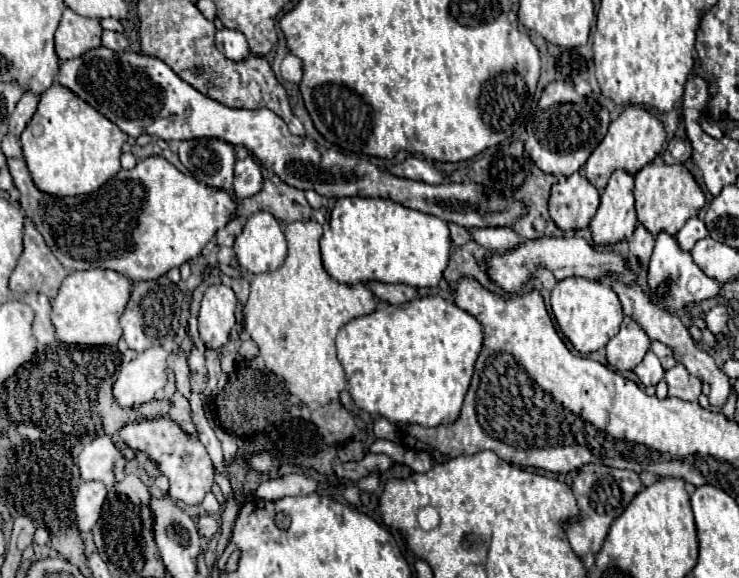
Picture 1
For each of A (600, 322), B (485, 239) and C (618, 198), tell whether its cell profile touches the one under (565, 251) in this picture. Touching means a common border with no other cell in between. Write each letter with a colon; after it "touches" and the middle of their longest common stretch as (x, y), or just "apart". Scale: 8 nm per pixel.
A: touches (578, 276)
B: touches (509, 251)
C: touches (599, 247)

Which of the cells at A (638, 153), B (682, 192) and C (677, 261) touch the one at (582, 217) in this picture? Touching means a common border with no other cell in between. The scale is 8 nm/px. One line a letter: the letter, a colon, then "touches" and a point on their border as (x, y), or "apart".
A: touches (591, 183)
B: apart
C: apart

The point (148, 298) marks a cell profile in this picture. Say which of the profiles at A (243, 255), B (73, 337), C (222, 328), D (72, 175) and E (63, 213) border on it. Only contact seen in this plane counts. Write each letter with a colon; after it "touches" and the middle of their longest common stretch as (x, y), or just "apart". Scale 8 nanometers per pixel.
A: apart
B: touches (123, 311)
C: apart
D: apart
E: touches (149, 279)

